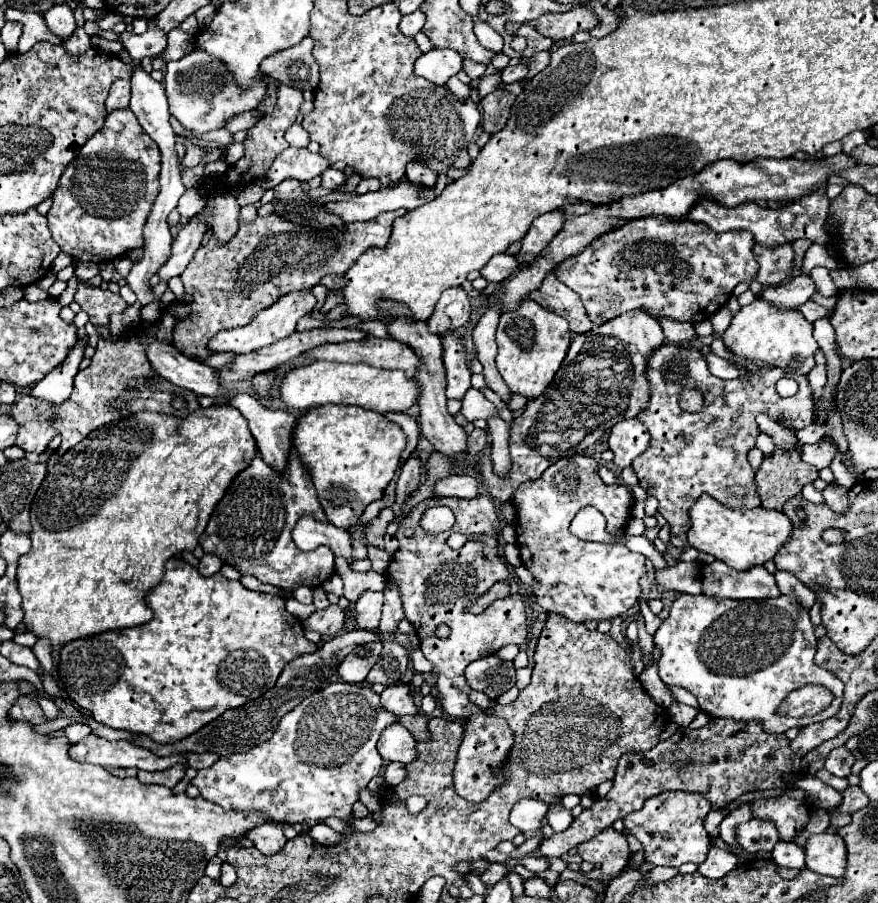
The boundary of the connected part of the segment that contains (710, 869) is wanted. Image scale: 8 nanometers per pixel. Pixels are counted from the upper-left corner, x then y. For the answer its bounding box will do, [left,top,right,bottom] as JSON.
[699,845,739,879]

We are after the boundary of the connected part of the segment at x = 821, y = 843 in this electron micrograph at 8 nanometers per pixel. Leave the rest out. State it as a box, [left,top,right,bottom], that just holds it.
[805,833,847,877]

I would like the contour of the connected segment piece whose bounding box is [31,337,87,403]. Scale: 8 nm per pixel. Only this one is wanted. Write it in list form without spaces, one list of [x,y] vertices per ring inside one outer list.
[[[87,337],[83,341],[77,341],[77,345],[69,351],[63,365],[55,367],[55,371],[49,371],[39,383],[33,385],[31,395],[51,403],[63,403],[63,399],[67,399],[73,391],[73,377],[79,371],[85,343],[87,343]]]

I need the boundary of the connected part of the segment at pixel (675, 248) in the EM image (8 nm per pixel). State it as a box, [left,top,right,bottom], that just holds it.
[555,217,757,325]

